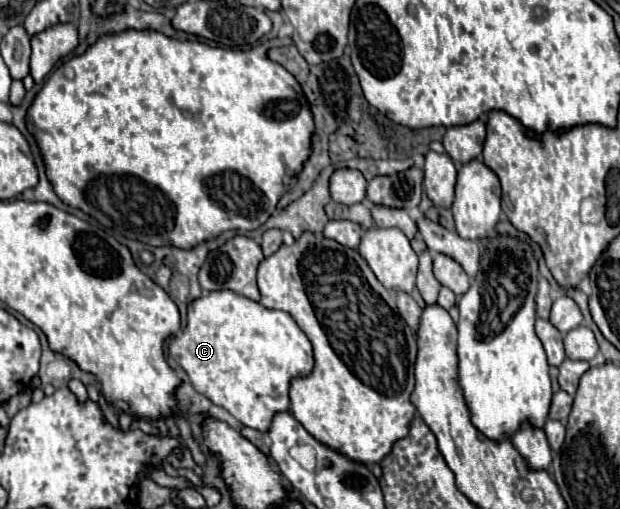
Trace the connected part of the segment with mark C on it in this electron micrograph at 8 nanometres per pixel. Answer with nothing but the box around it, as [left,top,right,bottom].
[168,291,314,433]

